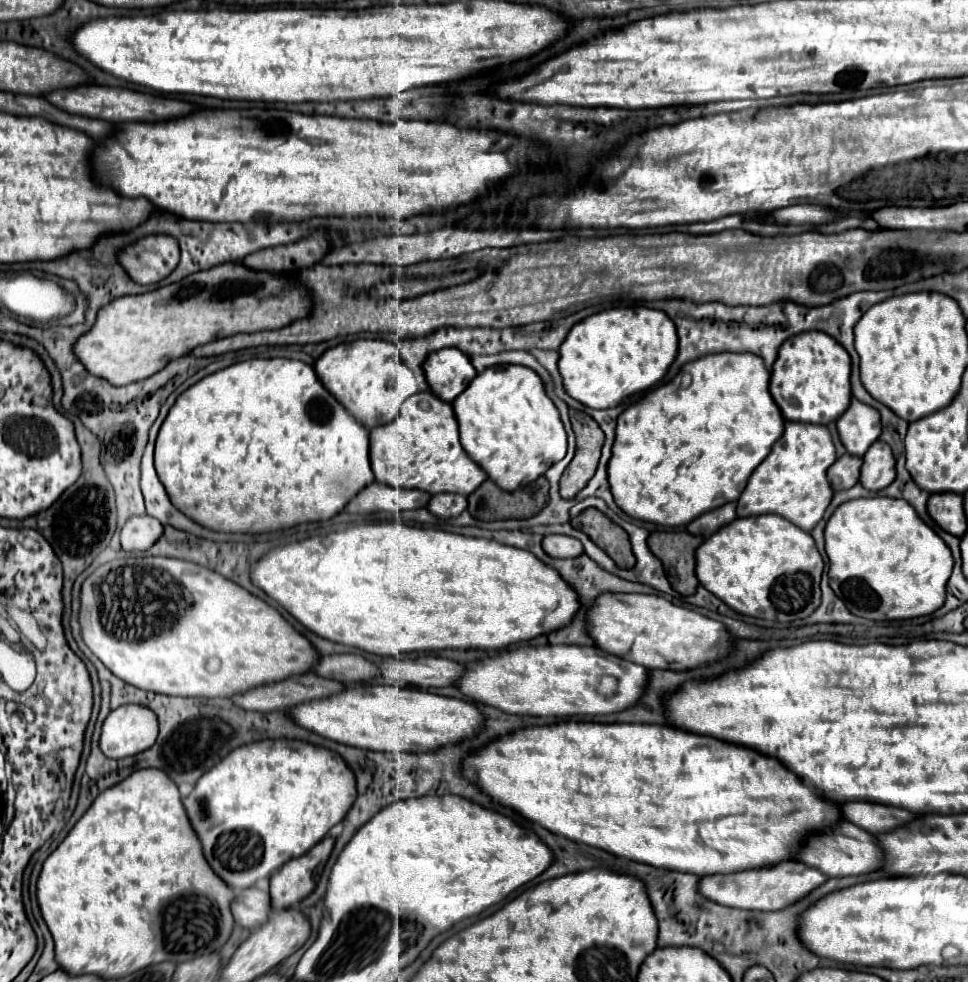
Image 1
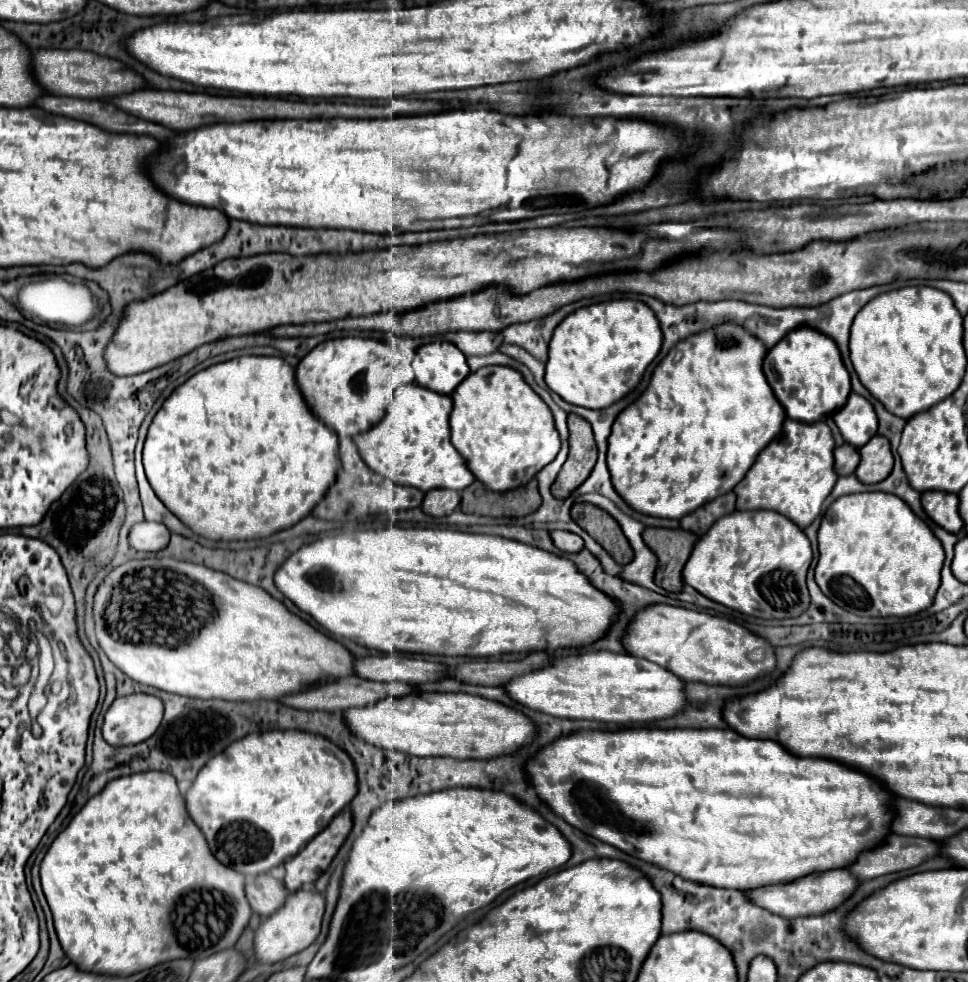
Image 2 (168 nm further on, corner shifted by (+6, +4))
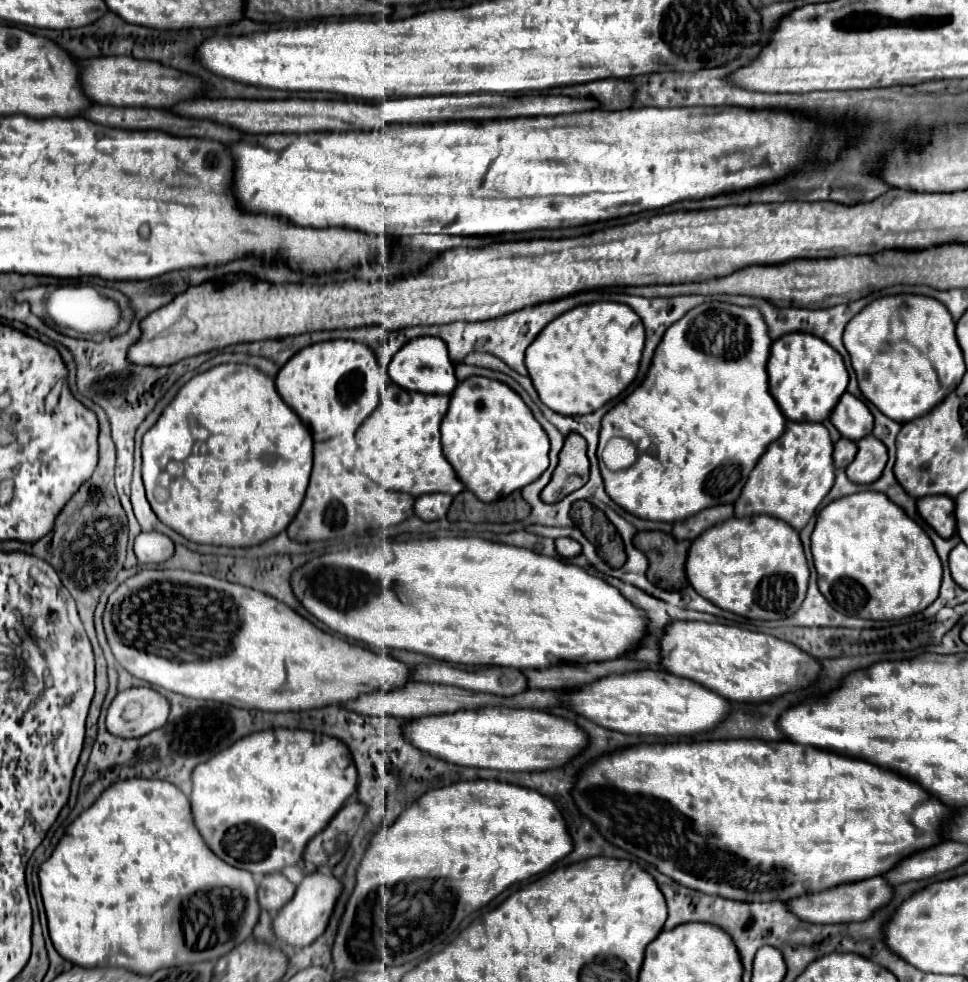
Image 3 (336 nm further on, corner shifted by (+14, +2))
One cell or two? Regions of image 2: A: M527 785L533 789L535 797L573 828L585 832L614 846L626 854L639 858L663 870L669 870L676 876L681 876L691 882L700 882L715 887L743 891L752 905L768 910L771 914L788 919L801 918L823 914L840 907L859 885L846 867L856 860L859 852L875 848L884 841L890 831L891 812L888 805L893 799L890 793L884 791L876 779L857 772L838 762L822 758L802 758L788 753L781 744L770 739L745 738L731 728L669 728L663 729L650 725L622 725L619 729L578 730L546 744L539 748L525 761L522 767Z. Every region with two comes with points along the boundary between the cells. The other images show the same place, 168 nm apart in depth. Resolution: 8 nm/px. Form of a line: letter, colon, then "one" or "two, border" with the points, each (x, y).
A: two, border (845, 868), (820, 870), (789, 881), (767, 883), (742, 890)

